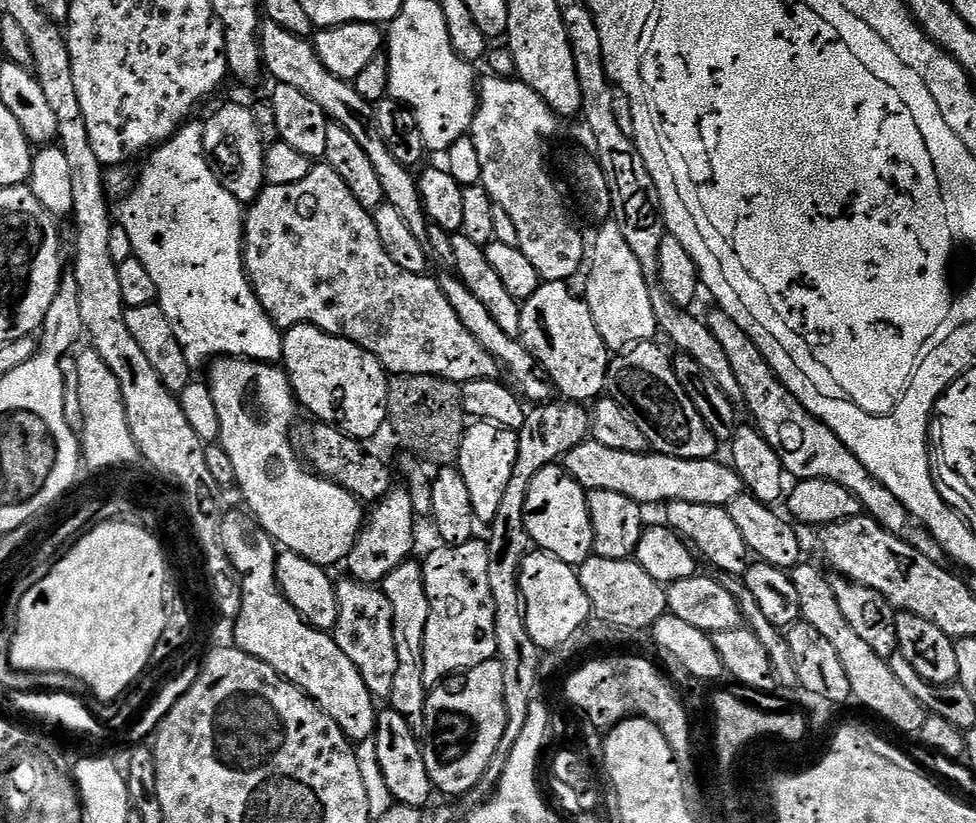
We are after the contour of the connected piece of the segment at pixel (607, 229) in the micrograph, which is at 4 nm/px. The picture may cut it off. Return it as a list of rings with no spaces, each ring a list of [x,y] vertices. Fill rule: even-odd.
[[[604,222],[599,227],[600,233],[596,236],[597,264],[588,280],[586,299],[609,353],[623,354],[636,344],[657,339],[654,302],[650,298],[650,281],[640,265],[643,264],[641,257],[630,250],[630,242],[626,242],[623,227],[616,222]]]

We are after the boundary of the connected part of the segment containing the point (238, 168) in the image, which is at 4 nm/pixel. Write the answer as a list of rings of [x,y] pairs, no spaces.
[[[228,104],[220,108],[204,125],[204,155],[208,163],[220,177],[222,186],[234,194],[241,205],[251,205],[253,200],[260,197],[260,191],[266,187],[264,179],[264,150],[265,143],[258,134],[258,125],[254,122],[251,107],[243,108],[240,104]]]

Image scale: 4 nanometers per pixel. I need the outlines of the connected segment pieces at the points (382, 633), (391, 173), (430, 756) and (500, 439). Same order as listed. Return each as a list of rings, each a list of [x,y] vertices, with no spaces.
[[[337,579],[336,597],[340,613],[334,629],[334,635],[342,654],[358,666],[358,674],[362,674],[362,682],[372,691],[377,701],[387,701],[394,690],[394,682],[398,674],[398,650],[394,642],[394,610],[386,598],[383,587],[364,584],[360,580]]]
[[[261,23],[260,58],[267,75],[269,72],[276,84],[294,86],[294,90],[302,90],[302,94],[306,94],[310,102],[318,102],[318,106],[322,106],[331,123],[342,126],[342,130],[347,130],[354,137],[354,142],[358,142],[358,146],[366,150],[366,158],[370,158],[370,163],[378,174],[378,182],[382,182],[382,194],[387,204],[394,206],[394,210],[402,214],[402,219],[406,226],[410,226],[414,238],[427,241],[430,221],[421,185],[416,185],[416,180],[412,177],[413,169],[398,162],[398,158],[394,158],[394,154],[390,152],[390,146],[386,146],[382,138],[382,129],[378,127],[376,105],[366,102],[366,98],[358,94],[355,83],[330,74],[330,70],[322,66],[322,58],[318,58],[316,45],[311,39],[290,34],[282,26]]]
[[[496,658],[453,675],[429,691],[427,719],[436,723],[436,733],[432,736],[432,749],[429,747],[424,757],[437,793],[464,796],[487,774],[500,743],[506,740],[508,710],[505,694],[506,674]]]
[[[476,422],[465,431],[458,467],[470,489],[470,500],[474,502],[477,521],[490,522],[498,514],[498,506],[502,506],[502,494],[506,494],[510,474],[514,474],[519,445],[520,438],[517,433],[509,428],[500,428],[496,424]]]

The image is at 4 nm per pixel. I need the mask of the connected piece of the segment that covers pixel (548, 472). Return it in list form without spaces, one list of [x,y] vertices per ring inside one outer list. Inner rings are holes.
[[[559,463],[538,470],[526,496],[526,528],[533,545],[562,562],[579,566],[594,555],[594,526],[588,509],[588,492]]]

